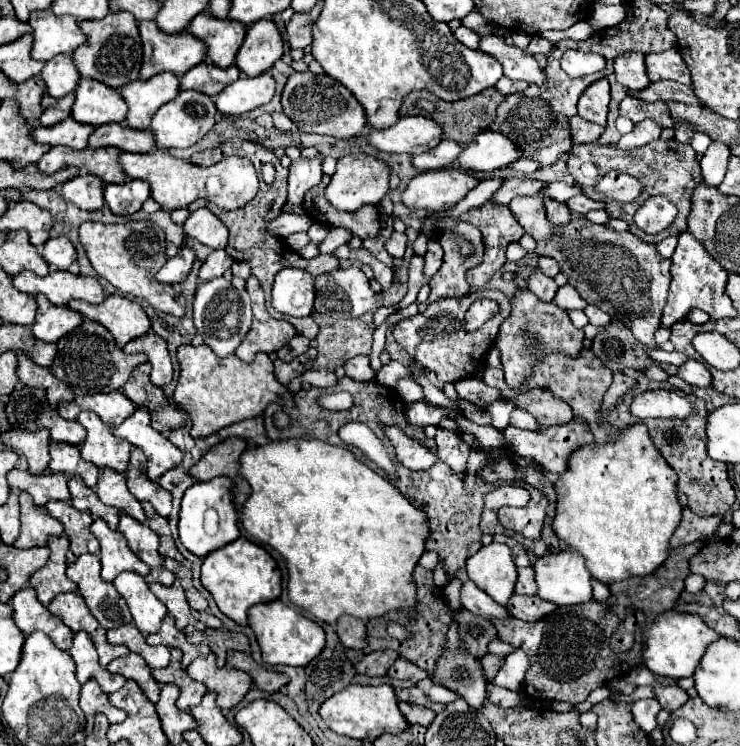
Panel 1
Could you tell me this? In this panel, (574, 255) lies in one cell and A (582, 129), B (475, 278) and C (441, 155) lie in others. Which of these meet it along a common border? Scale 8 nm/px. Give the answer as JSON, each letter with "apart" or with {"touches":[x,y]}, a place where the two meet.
{"A":"apart","B":{"touches":[515,218]},"C":"apart"}

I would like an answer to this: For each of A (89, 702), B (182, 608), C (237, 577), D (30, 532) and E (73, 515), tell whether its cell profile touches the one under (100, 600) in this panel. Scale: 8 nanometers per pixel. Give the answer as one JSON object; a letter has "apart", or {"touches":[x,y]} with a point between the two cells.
{"A":"apart","B":"apart","C":"apart","D":"apart","E":{"touches":[84,553]}}

